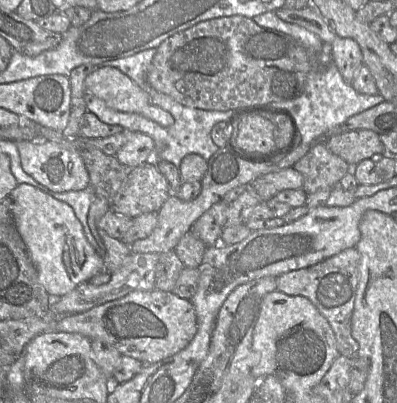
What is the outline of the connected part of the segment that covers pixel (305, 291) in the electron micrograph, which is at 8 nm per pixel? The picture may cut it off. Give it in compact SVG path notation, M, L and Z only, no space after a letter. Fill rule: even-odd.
M353 247L313 266L293 270L277 277L277 291L287 295L301 295L311 301L329 322L339 354L348 358L356 357L359 350L359 344L353 338L351 331L351 319L358 286L359 261L360 254L356 247Z

